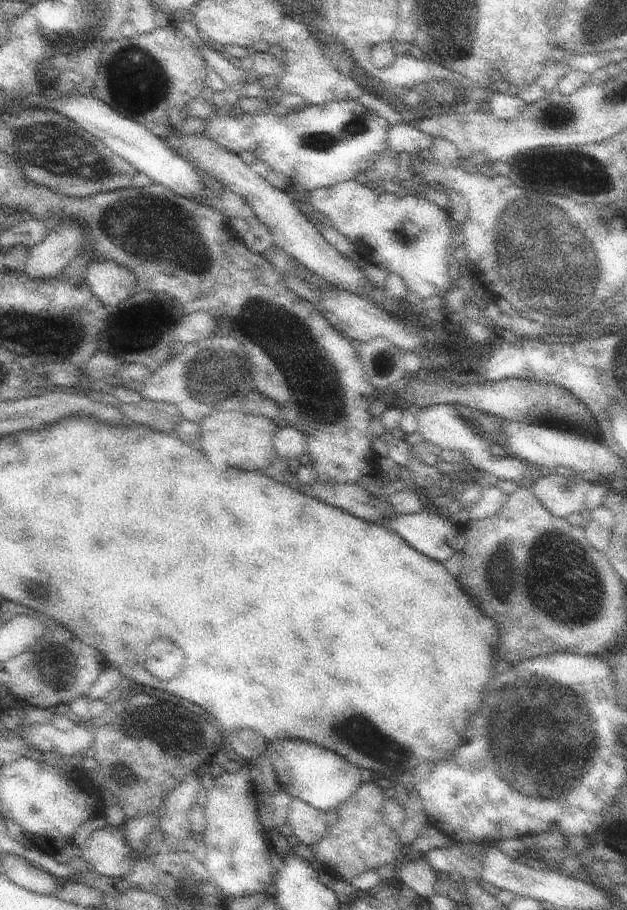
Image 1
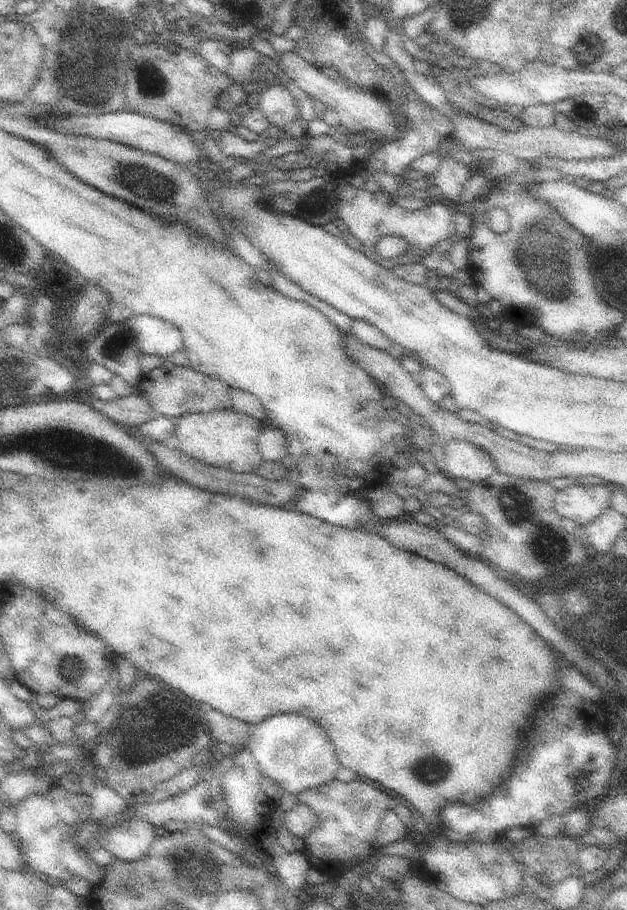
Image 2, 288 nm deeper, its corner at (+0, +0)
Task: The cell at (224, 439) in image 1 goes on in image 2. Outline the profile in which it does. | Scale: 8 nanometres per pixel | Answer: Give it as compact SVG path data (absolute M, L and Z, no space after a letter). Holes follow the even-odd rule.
M233 408L209 412L209 414L193 412L193 414L183 414L175 422L175 438L177 438L177 448L191 460L197 460L205 466L229 470L235 474L255 474L263 462L257 448L263 426L265 424L259 424L253 416L241 414Z

